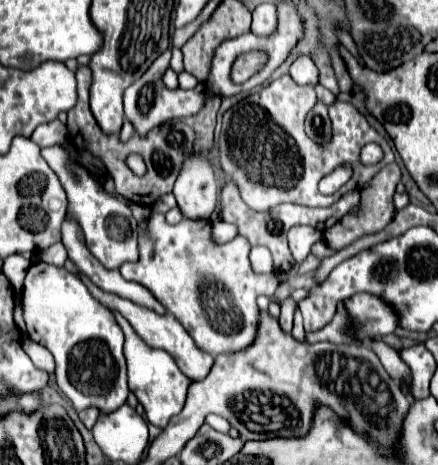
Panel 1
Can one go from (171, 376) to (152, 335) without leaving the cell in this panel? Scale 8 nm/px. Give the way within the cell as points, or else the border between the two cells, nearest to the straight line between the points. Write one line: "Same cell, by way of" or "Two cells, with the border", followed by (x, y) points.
Two cells, with the border (120, 313), (130, 322), (138, 336), (150, 348), (168, 352), (180, 367), (180, 370), (191, 381)

